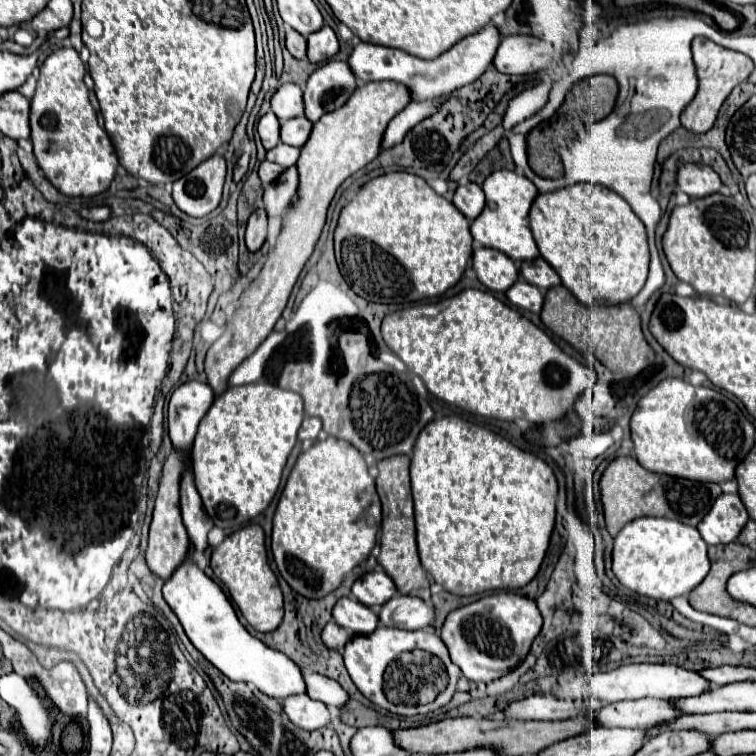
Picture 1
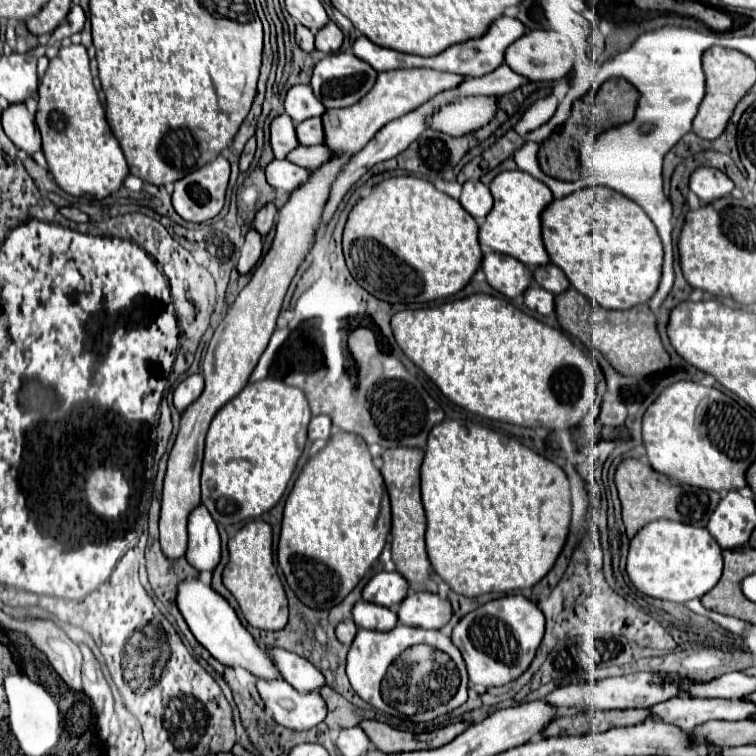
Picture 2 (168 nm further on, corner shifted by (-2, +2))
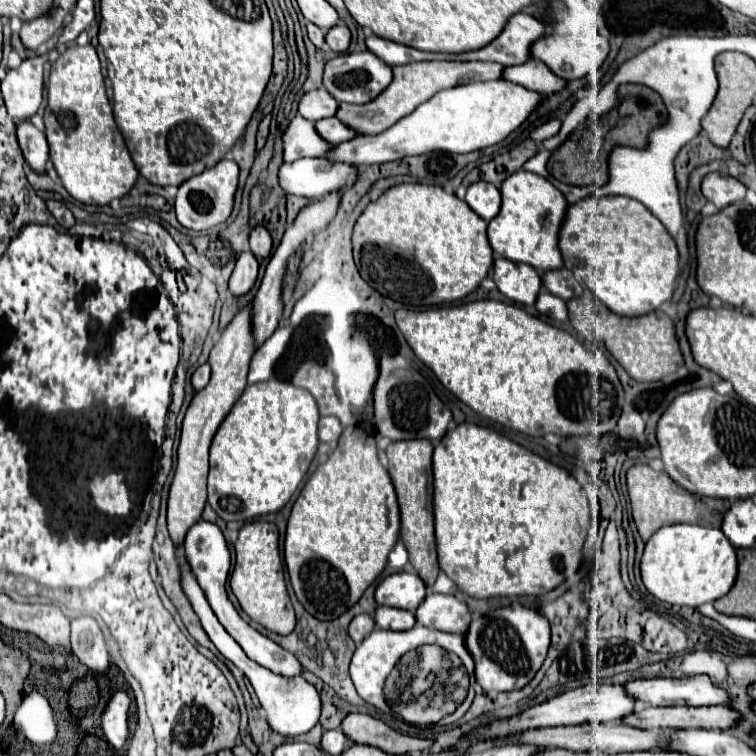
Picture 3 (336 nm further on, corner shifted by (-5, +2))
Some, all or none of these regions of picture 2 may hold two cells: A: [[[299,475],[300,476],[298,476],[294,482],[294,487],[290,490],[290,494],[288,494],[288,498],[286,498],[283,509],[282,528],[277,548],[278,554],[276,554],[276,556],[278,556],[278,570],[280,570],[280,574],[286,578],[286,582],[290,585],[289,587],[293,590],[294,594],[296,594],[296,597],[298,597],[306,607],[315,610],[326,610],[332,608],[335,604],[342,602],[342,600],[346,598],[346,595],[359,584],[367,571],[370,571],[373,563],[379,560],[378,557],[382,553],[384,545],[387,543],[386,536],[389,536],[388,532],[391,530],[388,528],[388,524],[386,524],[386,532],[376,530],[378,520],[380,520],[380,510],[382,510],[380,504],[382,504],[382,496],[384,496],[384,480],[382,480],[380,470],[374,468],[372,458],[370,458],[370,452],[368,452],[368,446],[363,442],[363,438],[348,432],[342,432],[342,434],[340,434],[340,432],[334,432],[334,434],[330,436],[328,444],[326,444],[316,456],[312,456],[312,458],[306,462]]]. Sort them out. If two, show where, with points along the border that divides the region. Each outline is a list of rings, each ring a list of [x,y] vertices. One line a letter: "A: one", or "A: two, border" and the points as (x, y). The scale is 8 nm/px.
A: one

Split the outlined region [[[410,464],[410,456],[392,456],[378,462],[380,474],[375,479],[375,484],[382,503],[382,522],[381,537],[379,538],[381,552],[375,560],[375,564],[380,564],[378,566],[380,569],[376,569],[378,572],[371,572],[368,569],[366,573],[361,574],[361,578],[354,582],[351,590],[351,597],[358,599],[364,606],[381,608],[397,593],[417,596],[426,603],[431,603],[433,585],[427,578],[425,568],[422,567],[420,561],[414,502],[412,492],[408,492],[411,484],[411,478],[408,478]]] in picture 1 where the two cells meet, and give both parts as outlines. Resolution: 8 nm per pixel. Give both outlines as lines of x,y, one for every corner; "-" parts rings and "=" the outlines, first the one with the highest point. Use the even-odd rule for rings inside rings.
392,456
378,462
380,474
375,479
375,484
378,488
378,497
382,503
382,522
381,537
379,538
381,552
375,560
375,564
380,564
378,568
385,571
396,583
398,593
420,597
430,604
433,585
427,578
425,568
422,567
420,561
414,502
412,492
408,492
411,484
411,478
408,478
410,464
410,456
=
376,569
378,572
361,574
352,585
351,597
358,599
364,606
381,608
385,602
391,600
398,593
396,583
385,571

